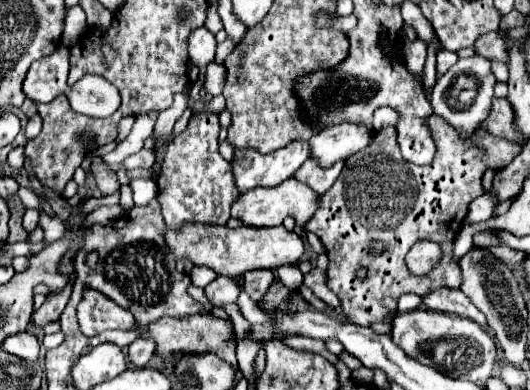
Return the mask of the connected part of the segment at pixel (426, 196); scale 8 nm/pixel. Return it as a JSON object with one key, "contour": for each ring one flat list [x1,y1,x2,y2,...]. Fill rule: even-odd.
{"contour":[[428,116,432,138,436,142,436,156,430,168,418,168,406,162,396,142,394,126,382,128,374,136,374,144,346,160,342,176,330,192,322,196,322,204,308,232,314,232,328,256,328,286,342,302,341,309,354,324,370,326,388,316,396,316,396,300,404,292,424,296,440,286,458,288,462,284,460,268,452,258,454,238,468,214,468,204,482,194,482,176,486,170,500,170,508,166,514,156,510,140,498,140,488,132,480,132,478,140,460,140,454,128,440,116],[418,240,432,240,442,246,442,260,428,276,414,276,404,264,404,256],[368,242,386,242,386,252,378,258,368,256],[358,268,366,268,366,276,356,276]]}

